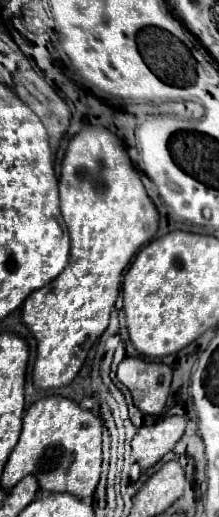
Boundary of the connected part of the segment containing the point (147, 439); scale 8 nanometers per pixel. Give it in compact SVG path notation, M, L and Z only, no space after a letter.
M182 416L164 418L158 424L138 428L132 438L132 456L144 468L152 468L164 454L168 454L182 438L186 420Z

